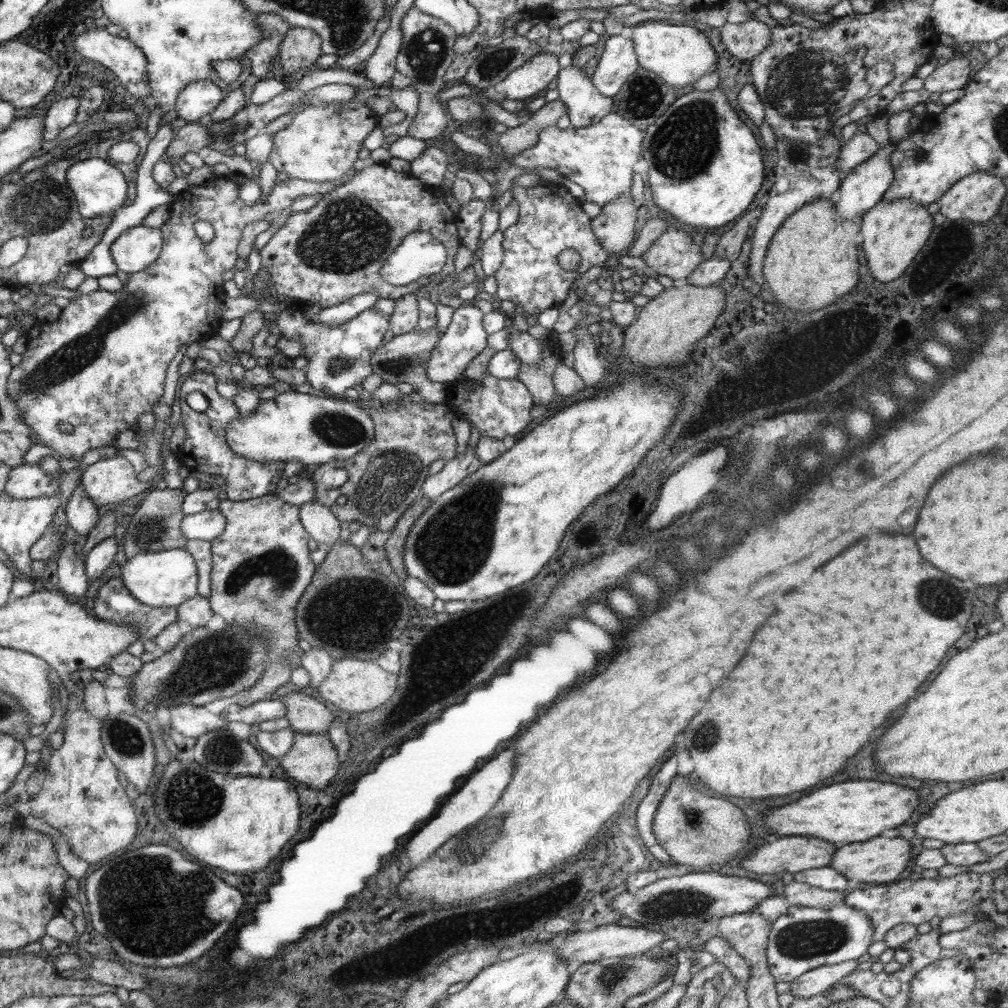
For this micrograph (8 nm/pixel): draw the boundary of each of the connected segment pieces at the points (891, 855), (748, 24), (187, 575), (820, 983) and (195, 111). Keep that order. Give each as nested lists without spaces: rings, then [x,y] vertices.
[[[872,838],[868,842],[844,844],[837,848],[829,867],[854,882],[888,884],[898,880],[910,860],[912,845],[904,838]]]
[[[756,18],[738,24],[727,22],[719,29],[726,50],[740,61],[750,62],[764,52],[772,40],[770,26]]]
[[[182,548],[136,554],[122,566],[119,577],[133,598],[150,607],[180,607],[198,595],[196,558]]]
[[[852,960],[809,970],[790,983],[789,993],[798,998],[812,998],[830,989],[846,973],[851,973],[856,969],[858,964],[857,960]]]
[[[194,81],[186,85],[177,98],[178,118],[184,119],[186,124],[204,122],[224,96],[225,93],[211,81]]]

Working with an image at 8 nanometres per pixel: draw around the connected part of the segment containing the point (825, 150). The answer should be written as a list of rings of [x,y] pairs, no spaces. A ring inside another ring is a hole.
[[[835,129],[826,132],[826,134],[822,135],[821,139],[814,144],[787,141],[780,137],[775,138],[776,146],[774,146],[773,150],[778,158],[776,158],[776,167],[773,173],[775,174],[776,181],[772,184],[772,189],[768,194],[768,202],[763,206],[762,214],[757,218],[757,222],[755,223],[756,231],[754,233],[754,242],[751,250],[750,266],[747,266],[749,268],[748,276],[759,285],[765,282],[763,275],[763,260],[771,236],[774,236],[774,233],[780,228],[783,220],[786,220],[786,217],[794,214],[801,206],[812,202],[818,202],[818,200],[826,200],[826,198],[830,199],[838,191],[842,179],[841,172],[837,167],[837,158],[841,149],[839,137],[839,130]]]

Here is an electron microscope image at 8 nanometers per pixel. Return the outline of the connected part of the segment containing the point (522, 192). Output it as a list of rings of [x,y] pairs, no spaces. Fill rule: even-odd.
[[[544,182],[530,188],[513,183],[512,200],[519,204],[519,219],[503,232],[503,261],[496,272],[496,299],[511,300],[522,305],[526,316],[540,314],[546,308],[558,308],[566,298],[578,274],[592,266],[603,266],[609,253],[600,244],[591,227],[591,218],[584,212],[581,202],[574,198],[562,183]],[[575,250],[580,254],[580,264],[574,270],[560,266],[558,254]]]

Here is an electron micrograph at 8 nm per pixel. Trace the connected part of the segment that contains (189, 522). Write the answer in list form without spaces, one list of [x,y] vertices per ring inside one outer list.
[[[206,510],[185,515],[181,522],[181,530],[185,538],[211,542],[225,530],[226,523],[226,517],[221,510]]]

